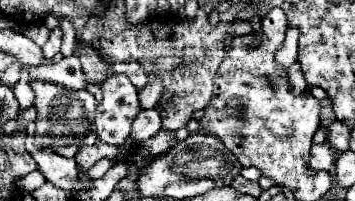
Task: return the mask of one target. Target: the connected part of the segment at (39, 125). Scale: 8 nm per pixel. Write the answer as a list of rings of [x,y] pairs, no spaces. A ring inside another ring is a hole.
[[[43,80],[31,82],[31,88],[35,92],[33,106],[39,112],[39,116],[35,118],[35,136],[39,136],[39,138],[49,136],[49,140],[35,140],[33,144],[37,148],[51,148],[53,152],[57,152],[65,158],[73,158],[75,152],[83,146],[83,138],[89,132],[89,122],[97,108],[93,94],[87,90],[67,90],[59,84],[51,84],[51,82],[43,82]],[[69,148],[73,148],[75,152],[67,152]]]

